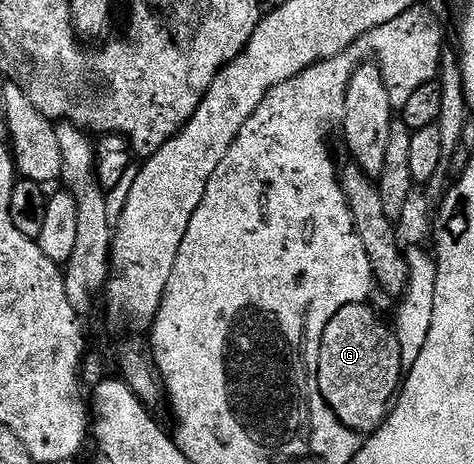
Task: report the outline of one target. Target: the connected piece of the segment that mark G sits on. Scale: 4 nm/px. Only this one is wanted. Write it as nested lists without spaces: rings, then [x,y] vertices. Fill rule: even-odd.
[[[370,303],[350,304],[341,310],[329,322],[323,339],[323,353],[319,363],[319,379],[323,381],[323,394],[339,419],[360,434],[370,434],[381,427],[405,383],[405,349],[399,341],[399,334],[391,324],[387,325],[373,309]]]

